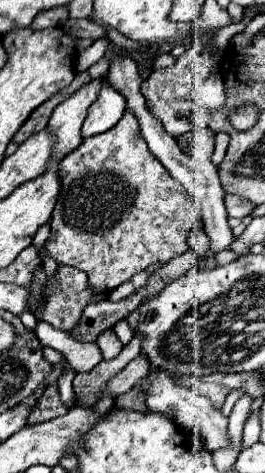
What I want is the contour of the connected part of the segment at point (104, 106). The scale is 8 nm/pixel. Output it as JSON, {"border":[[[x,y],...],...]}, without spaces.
{"border":[[[104,80],[96,102],[88,108],[88,116],[82,126],[82,136],[88,138],[110,130],[114,124],[118,124],[124,110],[126,110],[124,94]]]}

